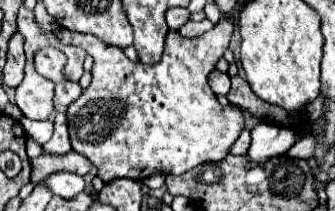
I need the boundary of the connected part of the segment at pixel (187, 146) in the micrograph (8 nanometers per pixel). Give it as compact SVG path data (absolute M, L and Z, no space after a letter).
M221 19L211 31L193 39L181 37L177 31L169 31L163 57L155 65L133 63L125 57L121 49L105 45L95 35L65 31L63 27L57 27L53 31L61 43L83 47L95 61L91 69L93 73L91 85L81 93L81 97L75 103L67 107L67 123L69 123L73 149L85 155L99 169L99 177L105 183L119 177L143 181L149 175L159 173L159 171L183 175L185 171L197 165L203 165L209 161L217 163L229 153L229 147L243 131L243 125L245 125L243 113L235 105L229 105L225 109L219 107L211 87L207 85L207 75L215 69L215 63L227 51L229 41L231 41L231 31L233 31L231 19Z

